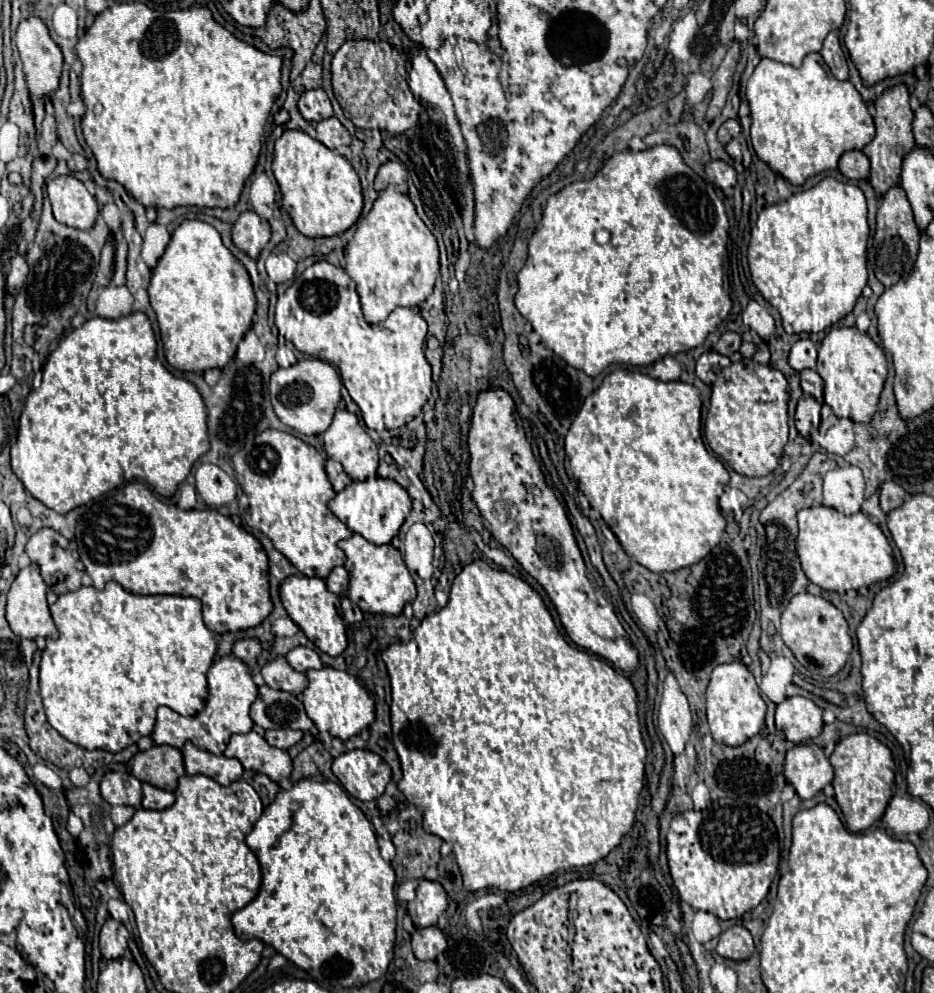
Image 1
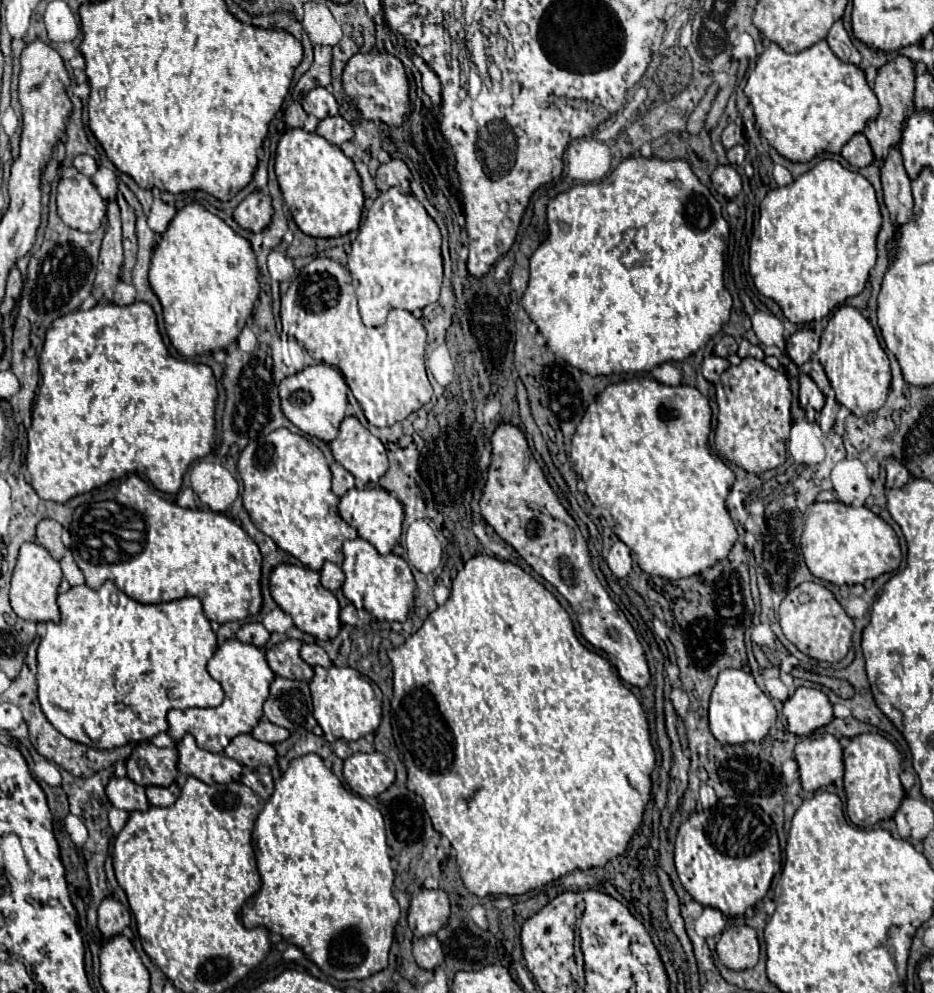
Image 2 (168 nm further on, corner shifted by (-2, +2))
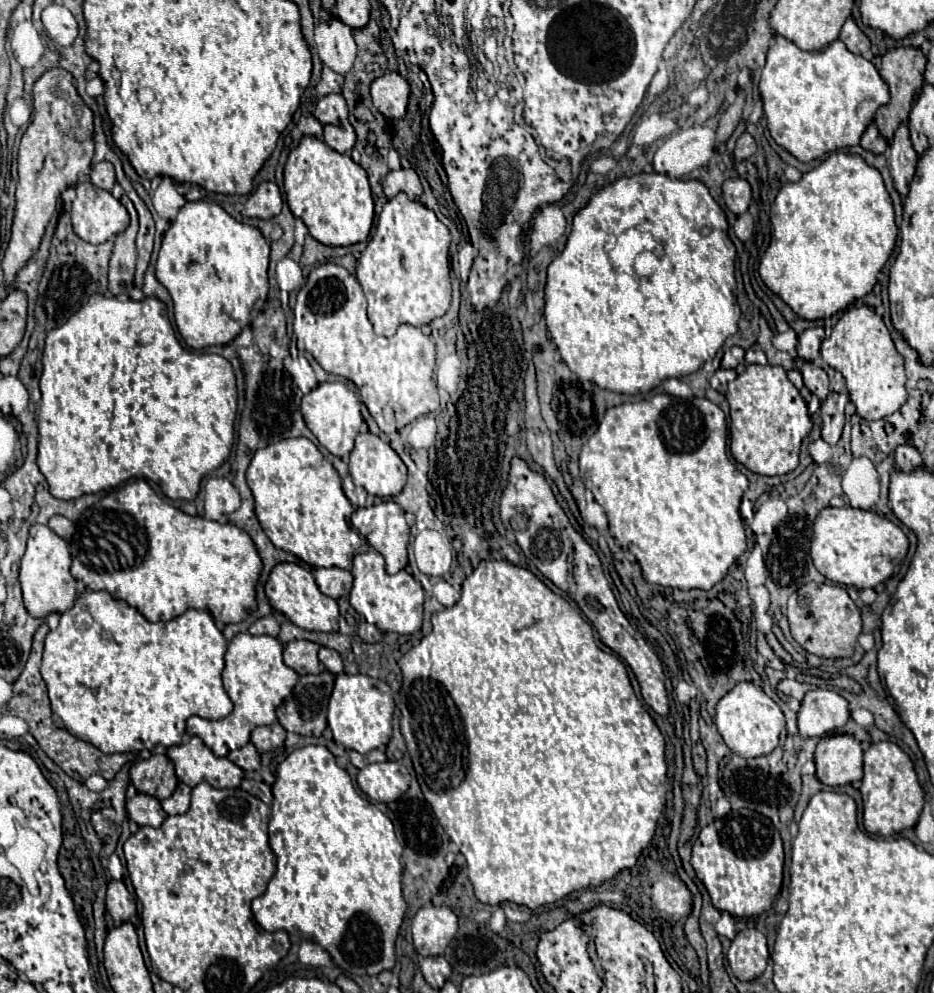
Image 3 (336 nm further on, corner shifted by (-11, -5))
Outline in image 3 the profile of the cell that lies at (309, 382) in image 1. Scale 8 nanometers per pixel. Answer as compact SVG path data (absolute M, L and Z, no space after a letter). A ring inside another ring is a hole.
M323 382L315 390L311 390L307 396L303 396L301 402L303 418L307 428L317 436L319 444L327 448L333 456L347 458L353 450L355 436L361 432L363 416L361 416L361 402L353 390L349 390L343 382Z

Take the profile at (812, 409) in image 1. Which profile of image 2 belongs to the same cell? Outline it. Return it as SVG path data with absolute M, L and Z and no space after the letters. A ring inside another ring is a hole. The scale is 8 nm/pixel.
M800 373L800 407L804 411L812 409L812 411L820 413L822 411L822 405L824 405L822 391L816 387L816 383L808 375L802 375Z

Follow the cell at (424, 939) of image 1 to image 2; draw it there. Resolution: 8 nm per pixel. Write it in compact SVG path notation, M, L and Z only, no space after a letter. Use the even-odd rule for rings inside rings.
M436 935L414 939L414 959L422 969L436 969L444 961L444 953Z

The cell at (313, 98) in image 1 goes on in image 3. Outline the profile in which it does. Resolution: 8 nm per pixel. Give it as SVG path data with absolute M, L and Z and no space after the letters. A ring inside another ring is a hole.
M329 94L319 100L315 108L315 118L325 124L345 124L347 122L347 104L341 94Z

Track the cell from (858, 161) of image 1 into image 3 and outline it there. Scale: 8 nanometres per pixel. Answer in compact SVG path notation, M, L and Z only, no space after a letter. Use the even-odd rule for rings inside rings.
M871 122L869 126L867 126L867 130L863 132L863 136L861 136L861 146L865 148L865 150L871 150L871 152L875 152L875 154L883 154L883 152L887 152L887 140L879 134L879 128L877 128L877 124L875 122Z

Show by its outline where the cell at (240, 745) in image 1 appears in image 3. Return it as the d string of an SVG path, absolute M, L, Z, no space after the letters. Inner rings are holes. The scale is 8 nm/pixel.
M251 742L245 744L243 748L231 752L229 760L235 762L243 770L257 770L259 768L259 752L255 750L255 746Z

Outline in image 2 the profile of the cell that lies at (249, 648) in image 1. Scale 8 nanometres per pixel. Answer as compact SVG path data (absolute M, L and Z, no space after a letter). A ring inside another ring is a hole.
M246 623L238 629L236 639L248 645L254 645L254 647L264 647L270 639L270 633L264 629L262 623Z

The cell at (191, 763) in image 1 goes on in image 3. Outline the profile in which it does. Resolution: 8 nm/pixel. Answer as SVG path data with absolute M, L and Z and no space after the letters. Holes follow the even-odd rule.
M201 738L167 748L167 756L175 766L175 774L187 786L209 782L213 788L237 788L243 780L243 770L227 758L215 756Z

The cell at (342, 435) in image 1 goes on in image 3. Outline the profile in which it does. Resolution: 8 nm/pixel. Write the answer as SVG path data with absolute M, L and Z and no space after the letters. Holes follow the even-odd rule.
M371 432L359 434L355 438L355 448L349 456L349 472L351 472L355 486L363 486L367 494L373 494L379 498L397 496L407 482L407 466L403 464L403 460L397 456L397 452L387 442L383 442L379 436Z

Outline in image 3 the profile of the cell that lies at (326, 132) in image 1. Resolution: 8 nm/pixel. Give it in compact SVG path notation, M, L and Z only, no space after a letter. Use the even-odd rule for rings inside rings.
M327 124L325 126L325 144L329 144L337 152L351 152L351 148L355 146L355 132L349 124L347 126Z

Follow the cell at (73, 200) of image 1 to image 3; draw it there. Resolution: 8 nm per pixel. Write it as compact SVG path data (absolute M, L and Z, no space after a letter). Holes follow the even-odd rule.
M79 182L75 190L77 198L71 208L71 220L73 232L79 238L103 244L127 228L129 212L111 192L95 188L91 182Z

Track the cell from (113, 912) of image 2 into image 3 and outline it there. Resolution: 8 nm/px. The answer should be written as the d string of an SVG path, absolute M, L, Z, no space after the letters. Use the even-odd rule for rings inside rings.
M111 880L107 886L107 910L113 916L115 924L119 926L121 922L131 920L131 916L137 912L135 910L135 900L125 888L123 880Z

